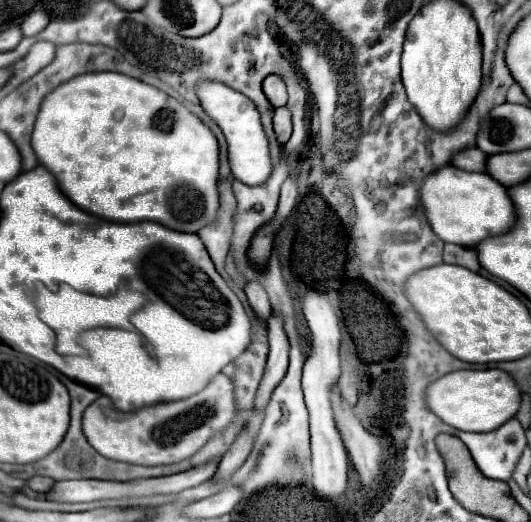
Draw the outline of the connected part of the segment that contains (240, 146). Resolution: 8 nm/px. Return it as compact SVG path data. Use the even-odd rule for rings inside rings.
M204 81L198 85L198 97L204 107L204 111L218 123L222 129L226 141L228 141L228 161L234 177L246 185L264 185L268 177L272 175L272 159L270 159L270 147L268 137L264 133L260 113L256 105L242 93L230 89L224 83L212 83Z

